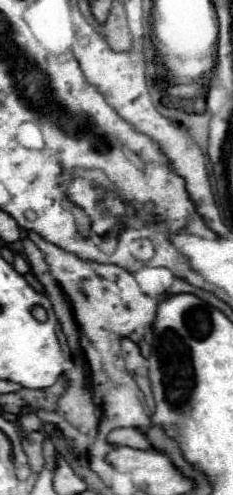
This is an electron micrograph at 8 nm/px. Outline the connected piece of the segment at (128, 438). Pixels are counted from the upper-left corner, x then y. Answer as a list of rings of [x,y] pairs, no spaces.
[[[117,428],[109,434],[109,442],[117,444],[117,446],[139,448],[139,450],[149,450],[151,448],[149,438],[145,438],[145,432],[141,432],[139,428]]]

